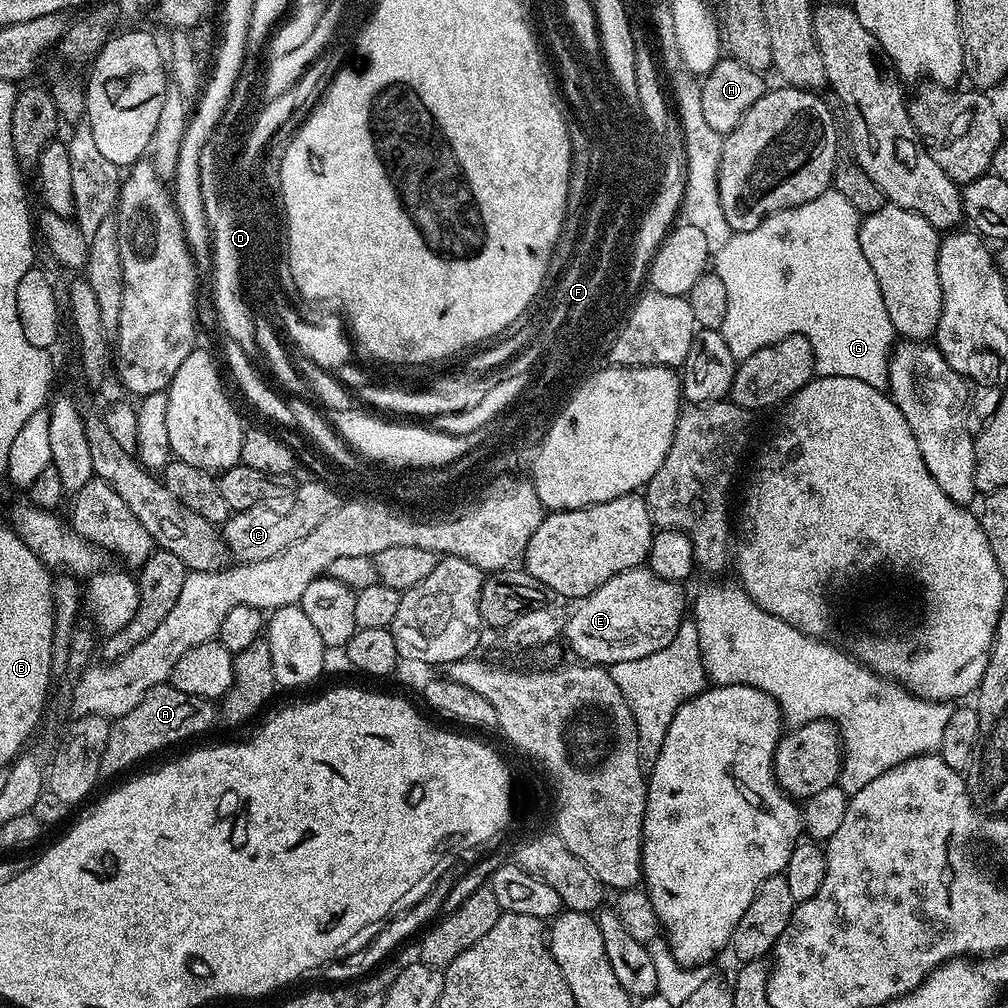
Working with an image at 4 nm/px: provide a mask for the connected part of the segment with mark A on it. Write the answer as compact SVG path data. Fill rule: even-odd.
M170 682L154 686L144 695L142 702L130 710L130 714L115 717L111 721L112 729L102 754L100 771L105 777L112 776L154 755L167 744L176 744L179 740L188 740L191 736L210 731L215 720L218 720L218 708L213 701L194 694L182 694L182 690Z

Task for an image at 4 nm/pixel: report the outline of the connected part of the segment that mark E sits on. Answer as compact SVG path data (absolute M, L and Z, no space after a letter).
M641 566L638 568L631 568L626 570L622 574L618 574L614 578L610 578L610 582L606 582L602 586L598 586L598 590L594 590L591 596L585 596L583 600L579 601L575 605L575 608L571 611L564 633L562 635L563 642L568 643L568 648L573 652L577 661L594 664L597 666L611 666L618 662L630 662L634 658L646 658L646 654L654 654L654 650L662 650L662 646L670 646L670 642L674 638L674 634L680 629L681 624L686 619L686 613L684 613L684 592L683 587L680 584L671 584L668 580L658 578L652 573L652 569L647 566Z

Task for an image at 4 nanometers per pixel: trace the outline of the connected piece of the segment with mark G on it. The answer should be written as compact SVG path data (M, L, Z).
M829 190L818 194L810 202L806 202L797 208L783 208L781 212L770 214L754 230L737 232L729 238L729 242L714 257L714 270L718 278L726 286L726 322L719 332L726 338L726 346L730 346L730 354L734 354L737 362L750 358L758 350L766 346L776 344L787 336L804 336L814 350L814 362L816 363L816 376L841 376L842 378L858 378L870 386L881 390L888 387L888 360L892 357L894 341L897 339L894 326L890 322L890 314L886 314L886 302L882 302L882 290L878 286L878 278L874 278L874 270L870 270L870 262L866 262L866 254L862 254L862 246L858 242L860 233L860 221L862 215L851 205L850 199L835 190Z

